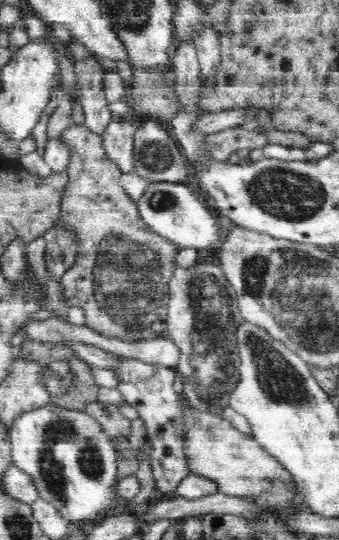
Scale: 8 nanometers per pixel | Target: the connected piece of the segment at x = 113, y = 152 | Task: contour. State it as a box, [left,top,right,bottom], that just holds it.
[101,118,141,173]

